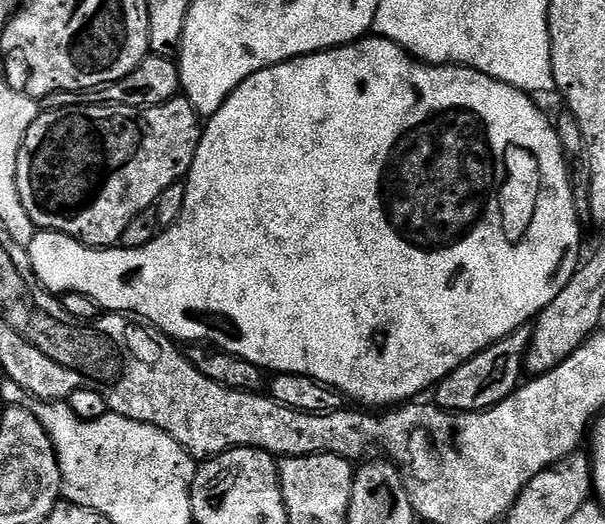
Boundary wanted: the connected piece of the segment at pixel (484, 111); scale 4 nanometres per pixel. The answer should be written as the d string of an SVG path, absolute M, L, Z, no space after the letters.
M366 36L355 42L349 42L345 46L334 46L331 50L320 50L318 54L304 54L301 58L293 58L290 62L280 62L271 68L263 68L255 72L204 123L201 131L201 139L195 152L195 160L191 164L185 183L185 199L183 200L183 212L175 224L162 229L151 244L143 248L126 250L124 248L98 248L95 246L84 246L79 240L75 240L66 234L60 234L54 230L38 230L27 248L29 259L33 265L33 271L38 282L45 287L48 293L54 296L67 294L82 294L100 304L102 311L116 312L126 316L138 314L146 318L150 327L156 328L168 338L176 340L181 344L212 344L219 350L226 350L228 354L239 356L243 360L251 360L251 364L260 366L262 371L273 374L298 374L299 376L311 376L316 382L324 386L332 386L340 390L346 399L355 401L365 408L389 408L394 404L405 404L416 394L424 390L432 391L438 382L442 382L448 374L455 372L459 364L471 360L479 352L483 352L489 346L493 346L499 340L503 340L511 332L519 327L532 323L542 310L563 292L563 288L573 278L579 263L582 261L581 254L581 226L582 219L577 216L577 209L573 203L573 186L569 183L569 167L566 163L559 136L551 118L548 118L534 99L523 90L516 90L513 86L503 84L483 72L473 70L469 66L435 66L428 62L419 62L413 55L406 52L399 44L380 36Z

